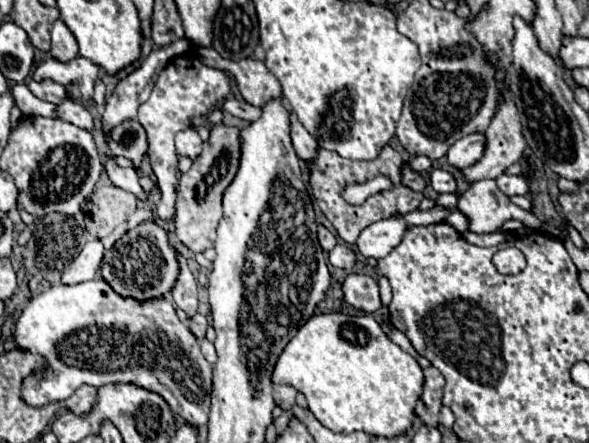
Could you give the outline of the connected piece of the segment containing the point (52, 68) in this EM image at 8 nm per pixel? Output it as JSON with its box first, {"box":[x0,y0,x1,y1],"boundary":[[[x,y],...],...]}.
{"box":[31,56,99,98],"boundary":[[[49,56],[45,62],[35,66],[31,78],[35,82],[51,80],[61,86],[75,84],[85,98],[93,98],[93,86],[99,80],[99,66],[83,56],[75,56],[69,62],[59,62],[57,58]]]}

